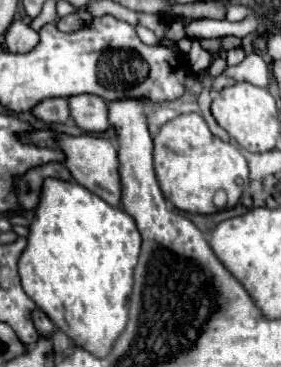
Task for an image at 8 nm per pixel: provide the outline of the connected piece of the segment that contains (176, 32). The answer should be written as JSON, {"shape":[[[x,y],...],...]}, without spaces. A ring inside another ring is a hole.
{"shape":[[[170,21],[170,25],[168,25],[166,31],[164,31],[164,37],[170,39],[172,43],[176,43],[178,39],[182,39],[184,35],[186,35],[186,33],[184,33],[184,25],[178,23],[178,21]]]}

